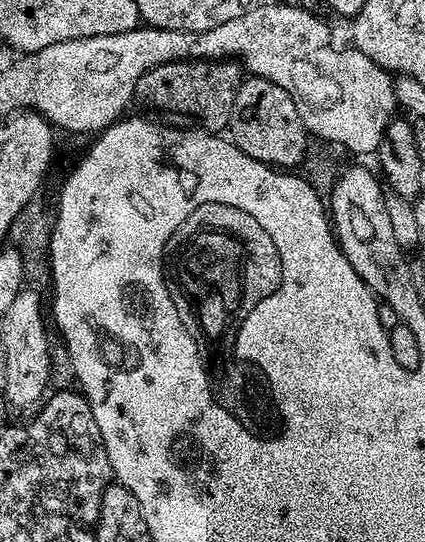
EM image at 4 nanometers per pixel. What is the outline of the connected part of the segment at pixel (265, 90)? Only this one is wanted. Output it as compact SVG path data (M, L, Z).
M249 76L242 81L231 108L227 134L233 145L247 156L274 168L300 167L307 153L307 131L299 116L299 108L295 108L295 100L291 100L279 84L268 82L265 78Z

